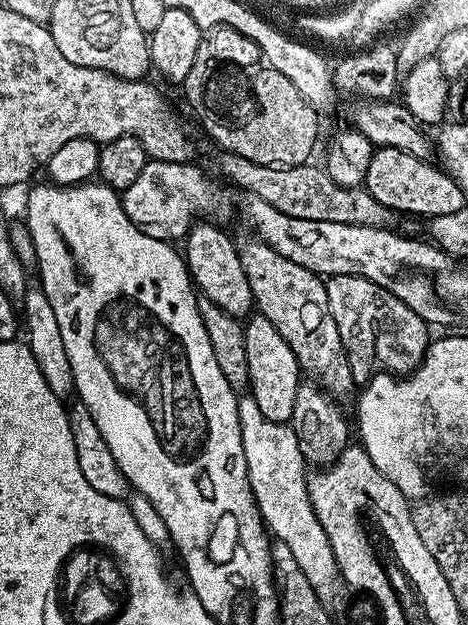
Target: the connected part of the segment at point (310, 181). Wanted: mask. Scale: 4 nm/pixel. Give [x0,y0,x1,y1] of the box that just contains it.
[218,152,380,225]

